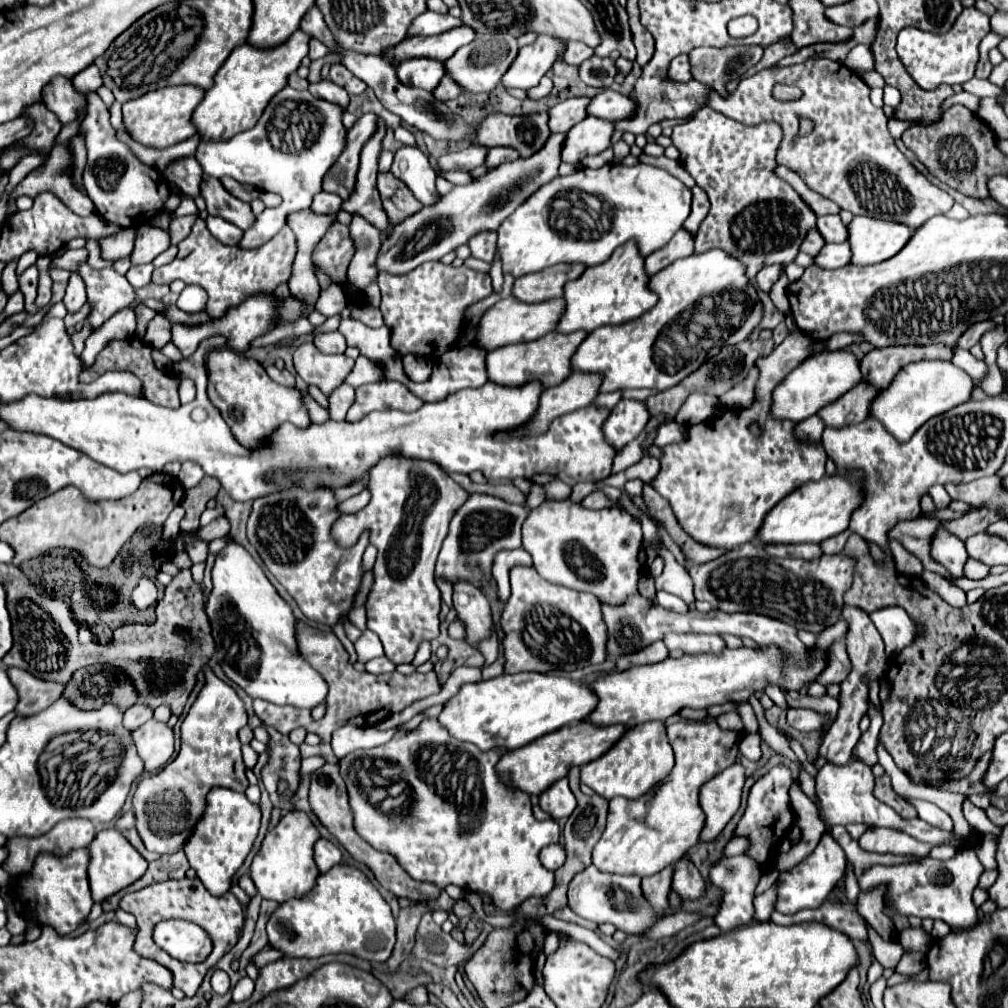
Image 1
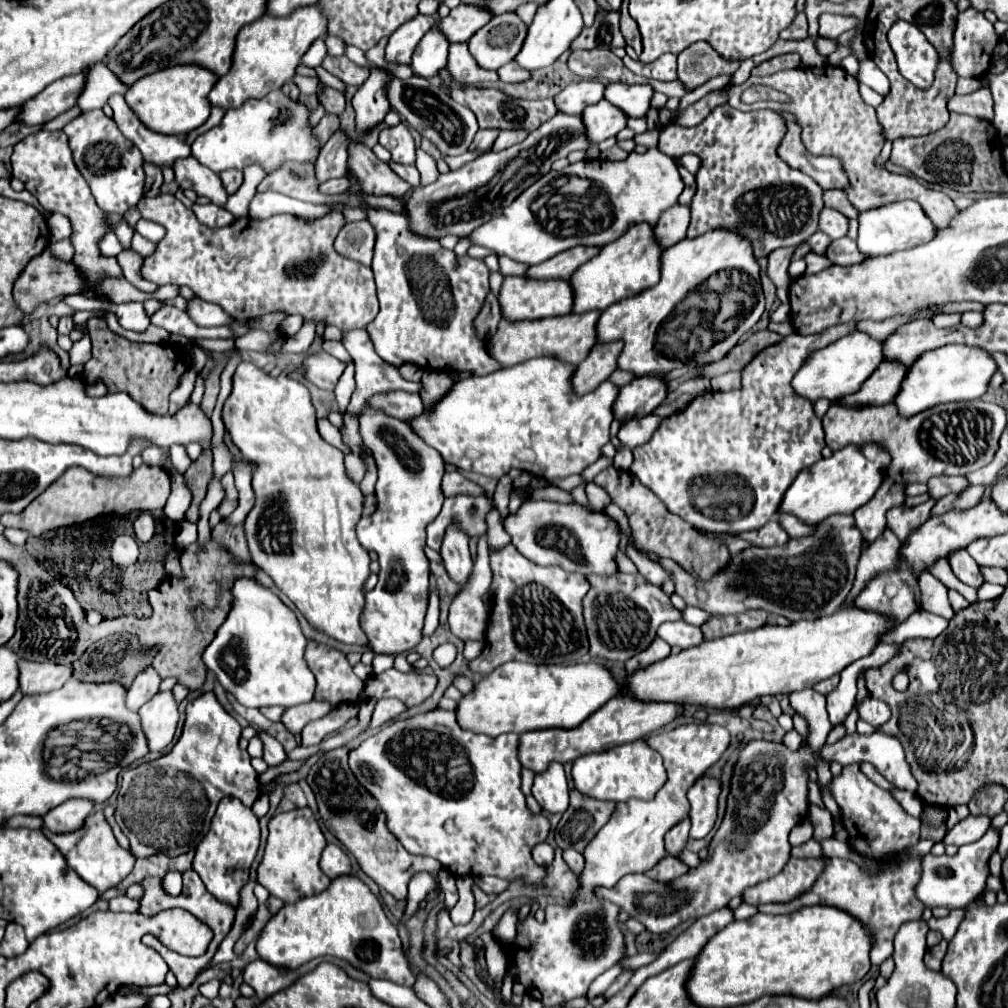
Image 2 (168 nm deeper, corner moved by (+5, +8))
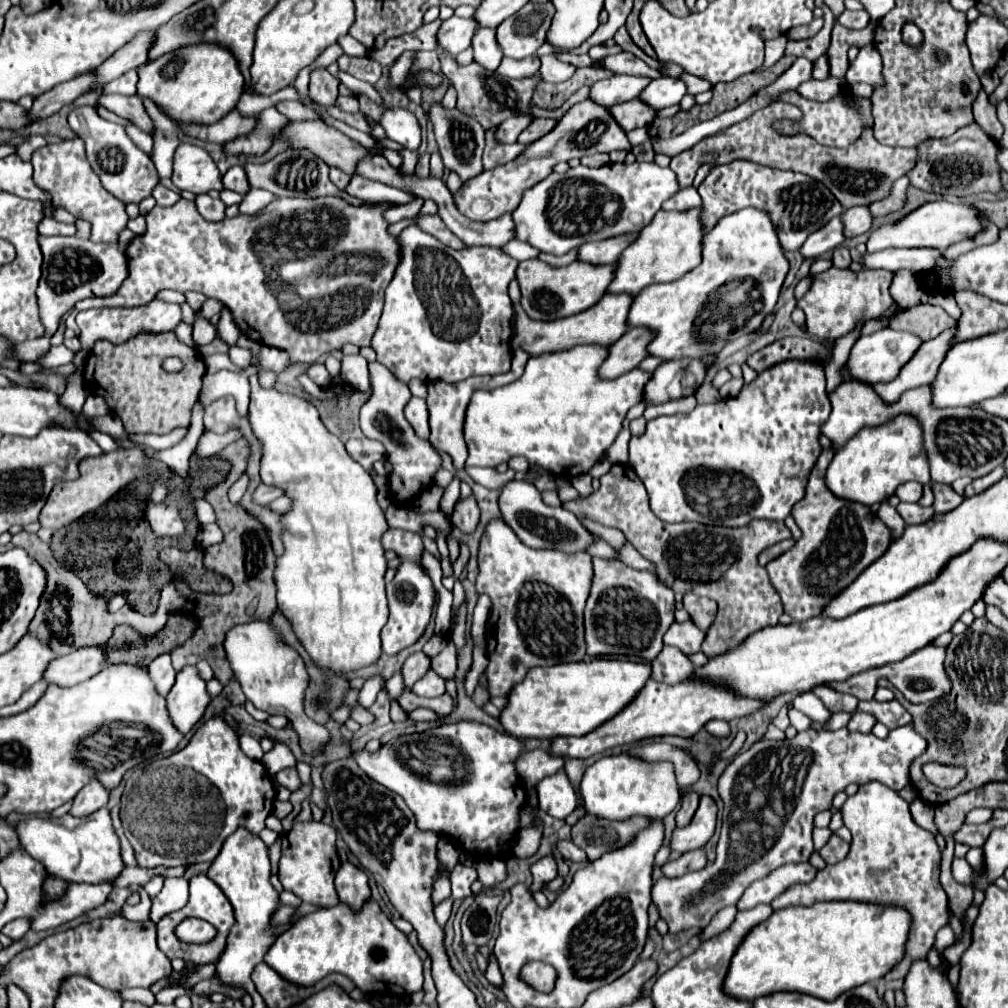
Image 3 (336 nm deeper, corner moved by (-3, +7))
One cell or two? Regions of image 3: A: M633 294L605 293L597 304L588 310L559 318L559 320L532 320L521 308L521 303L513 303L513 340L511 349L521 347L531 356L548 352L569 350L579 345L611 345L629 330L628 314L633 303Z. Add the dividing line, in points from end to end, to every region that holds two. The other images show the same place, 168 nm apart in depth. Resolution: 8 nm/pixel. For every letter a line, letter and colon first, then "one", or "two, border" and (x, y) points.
A: one

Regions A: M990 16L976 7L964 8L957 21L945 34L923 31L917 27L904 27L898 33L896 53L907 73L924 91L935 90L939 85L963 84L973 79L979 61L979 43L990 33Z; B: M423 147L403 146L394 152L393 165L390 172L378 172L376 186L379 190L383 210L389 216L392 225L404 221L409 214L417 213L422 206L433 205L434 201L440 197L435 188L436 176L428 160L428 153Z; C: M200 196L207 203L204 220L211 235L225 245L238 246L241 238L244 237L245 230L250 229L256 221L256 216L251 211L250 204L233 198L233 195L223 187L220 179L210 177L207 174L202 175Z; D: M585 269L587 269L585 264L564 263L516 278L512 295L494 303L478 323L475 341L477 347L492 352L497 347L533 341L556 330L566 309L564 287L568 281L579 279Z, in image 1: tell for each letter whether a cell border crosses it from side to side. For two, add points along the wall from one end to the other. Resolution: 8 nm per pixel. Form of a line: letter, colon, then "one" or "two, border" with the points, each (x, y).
A: one
B: two, border (389, 172), (396, 176), (422, 205)
C: two, border (206, 215), (221, 216), (244, 230)
D: two, border (512, 294), (524, 302), (538, 302), (558, 296), (563, 298)

